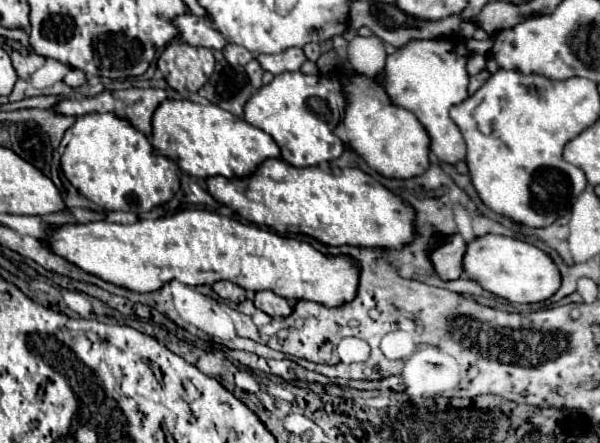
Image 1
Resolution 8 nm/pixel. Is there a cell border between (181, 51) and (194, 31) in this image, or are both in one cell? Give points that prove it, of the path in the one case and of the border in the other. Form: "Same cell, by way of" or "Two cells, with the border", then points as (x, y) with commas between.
Two cells, with the border (179, 38), (182, 39), (182, 41), (187, 42), (187, 44), (191, 44), (191, 46), (210, 48), (212, 51), (216, 53)

